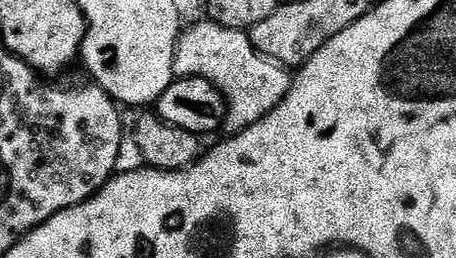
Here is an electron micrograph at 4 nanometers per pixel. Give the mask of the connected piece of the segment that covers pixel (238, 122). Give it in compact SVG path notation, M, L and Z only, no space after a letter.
M201 21L197 27L192 27L183 32L176 41L176 56L174 57L173 72L177 76L189 79L205 79L213 83L224 95L224 104L228 106L226 116L227 126L233 132L245 131L250 125L257 123L262 117L266 117L280 104L286 97L286 93L292 87L293 76L279 63L272 62L271 59L254 49L254 45L248 40L248 32L235 31L219 27L216 23Z

